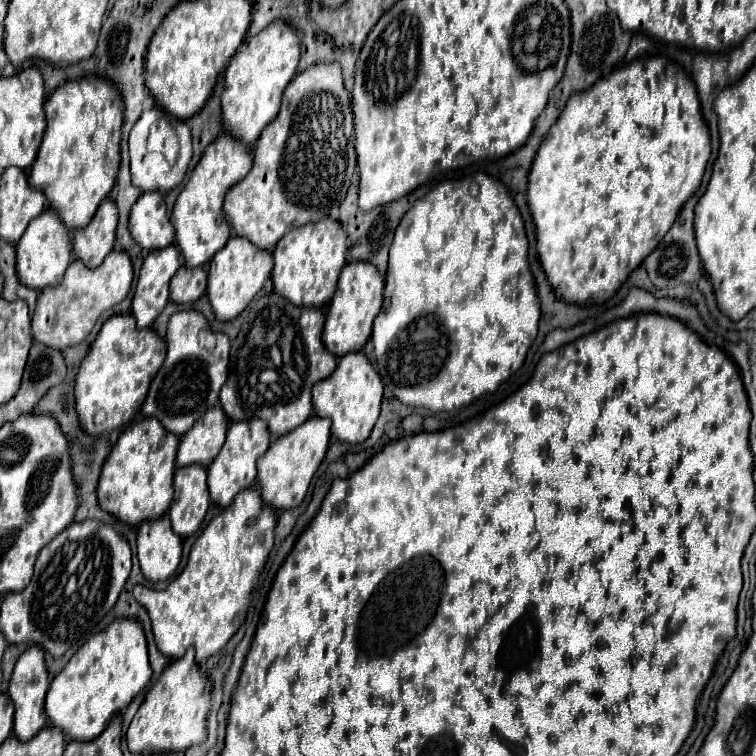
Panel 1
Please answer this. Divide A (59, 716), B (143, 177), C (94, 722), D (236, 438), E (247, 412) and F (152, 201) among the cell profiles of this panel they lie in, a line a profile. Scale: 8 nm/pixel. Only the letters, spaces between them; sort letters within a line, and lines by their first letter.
A C
B
D
E
F

